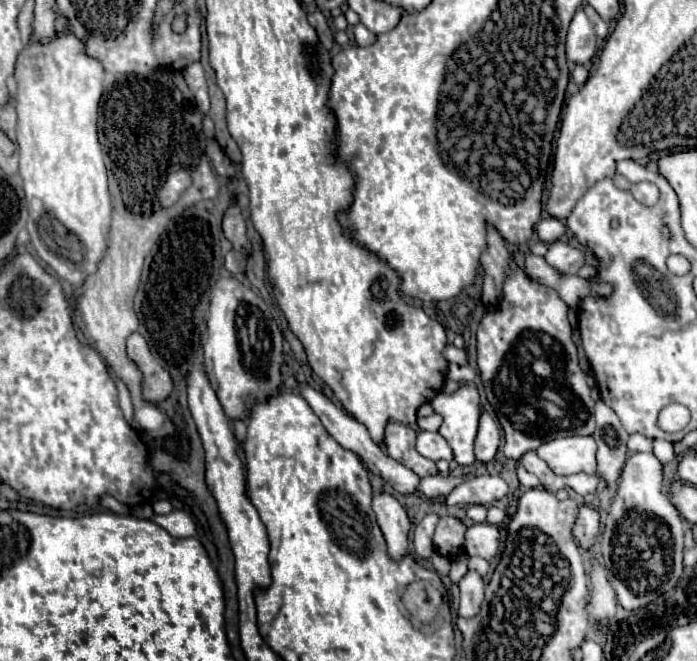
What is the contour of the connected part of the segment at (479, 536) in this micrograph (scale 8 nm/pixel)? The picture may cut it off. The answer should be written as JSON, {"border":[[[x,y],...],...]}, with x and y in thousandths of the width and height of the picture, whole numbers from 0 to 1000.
{"border":[[[697,790],[677,793],[669,802],[666,832],[671,835],[671,841],[692,841],[697,847],[706,847],[714,835],[714,814],[717,814],[717,805],[712,796]]]}

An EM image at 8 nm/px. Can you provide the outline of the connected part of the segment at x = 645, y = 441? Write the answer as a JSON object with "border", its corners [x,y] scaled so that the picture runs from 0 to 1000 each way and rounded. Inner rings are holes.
{"border":[[[904,657],[901,669],[898,669],[901,684],[935,684],[935,666],[921,660],[921,657]]]}

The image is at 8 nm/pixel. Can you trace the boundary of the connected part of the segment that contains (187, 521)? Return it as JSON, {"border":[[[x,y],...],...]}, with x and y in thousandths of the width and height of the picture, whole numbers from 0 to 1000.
{"border":[[[250,772],[250,775],[238,778],[238,781],[221,781],[218,787],[224,793],[230,793],[235,802],[241,802],[253,814],[270,814],[270,811],[281,808],[281,796],[278,796],[275,784],[261,772]]]}

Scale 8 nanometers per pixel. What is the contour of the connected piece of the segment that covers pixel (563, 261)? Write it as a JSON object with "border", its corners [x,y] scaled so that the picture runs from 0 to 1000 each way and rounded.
{"border":[[[815,366],[789,369],[786,384],[780,390],[783,390],[783,396],[789,396],[789,402],[795,402],[798,408],[803,408],[809,415],[826,415],[841,396],[838,384],[829,375],[818,372]]]}

